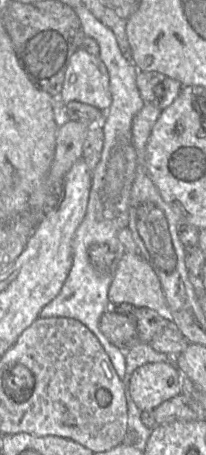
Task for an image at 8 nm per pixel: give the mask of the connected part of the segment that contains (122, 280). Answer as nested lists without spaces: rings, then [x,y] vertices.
[[[122,252],[108,292],[111,304],[128,303],[168,315],[160,280],[149,263],[137,252]]]

